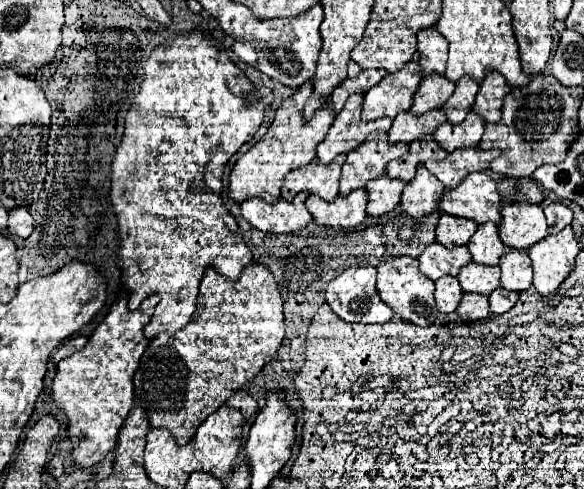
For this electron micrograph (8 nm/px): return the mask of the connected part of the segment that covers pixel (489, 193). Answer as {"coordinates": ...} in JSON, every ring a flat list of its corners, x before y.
{"coordinates":[[485,172,467,174,465,180,441,196,441,210,451,216,471,218,477,224,501,222,501,194,497,182]]}

